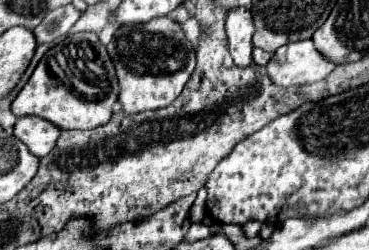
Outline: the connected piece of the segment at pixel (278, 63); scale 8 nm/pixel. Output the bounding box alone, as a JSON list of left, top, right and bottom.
[266,39,334,87]

